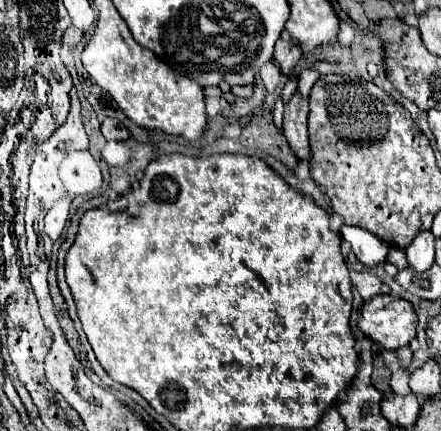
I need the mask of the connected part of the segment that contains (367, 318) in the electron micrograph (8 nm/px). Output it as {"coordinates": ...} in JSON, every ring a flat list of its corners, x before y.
{"coordinates":[[375,295,365,301,357,327,373,343,385,349,399,349,409,345,415,337,417,317,409,301,395,295]]}

